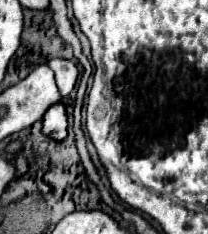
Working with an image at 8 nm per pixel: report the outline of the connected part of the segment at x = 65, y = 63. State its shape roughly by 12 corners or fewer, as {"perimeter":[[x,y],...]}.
{"perimeter":[[54,58],[48,66],[56,74],[62,98],[74,90],[76,64]]}

